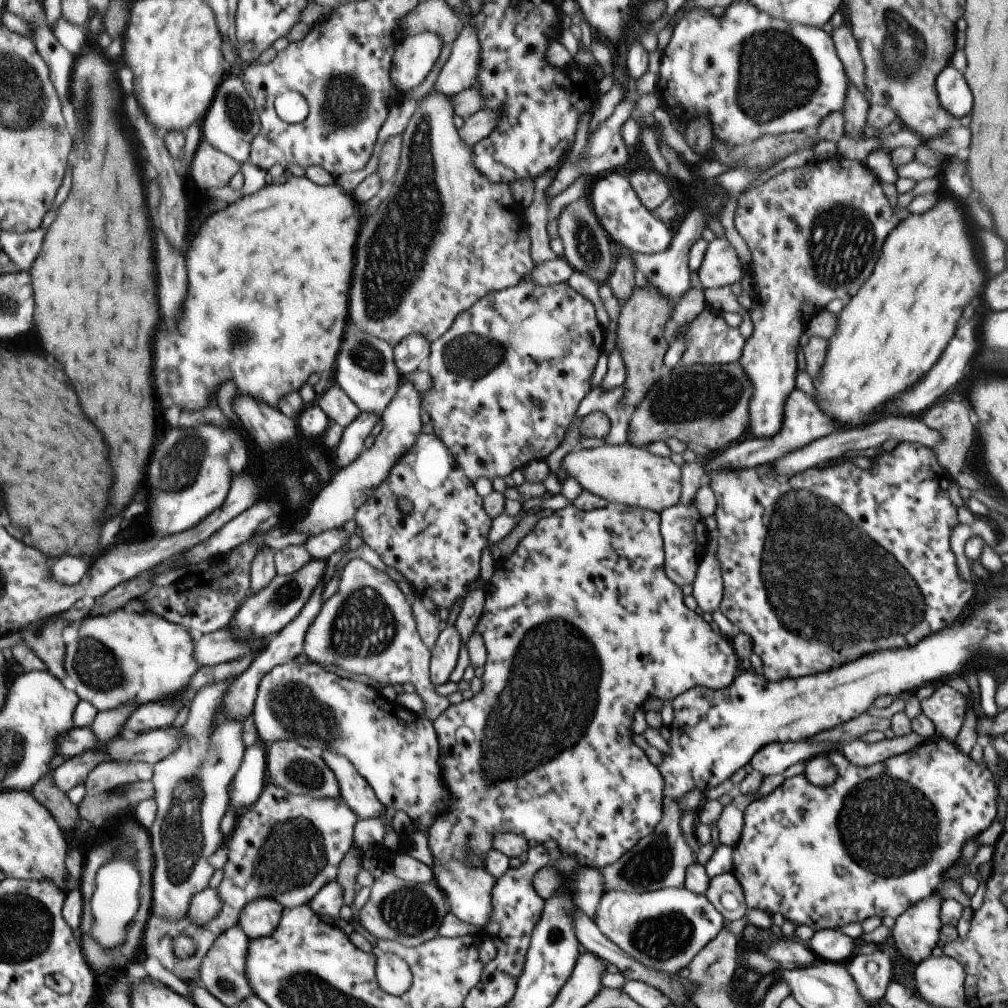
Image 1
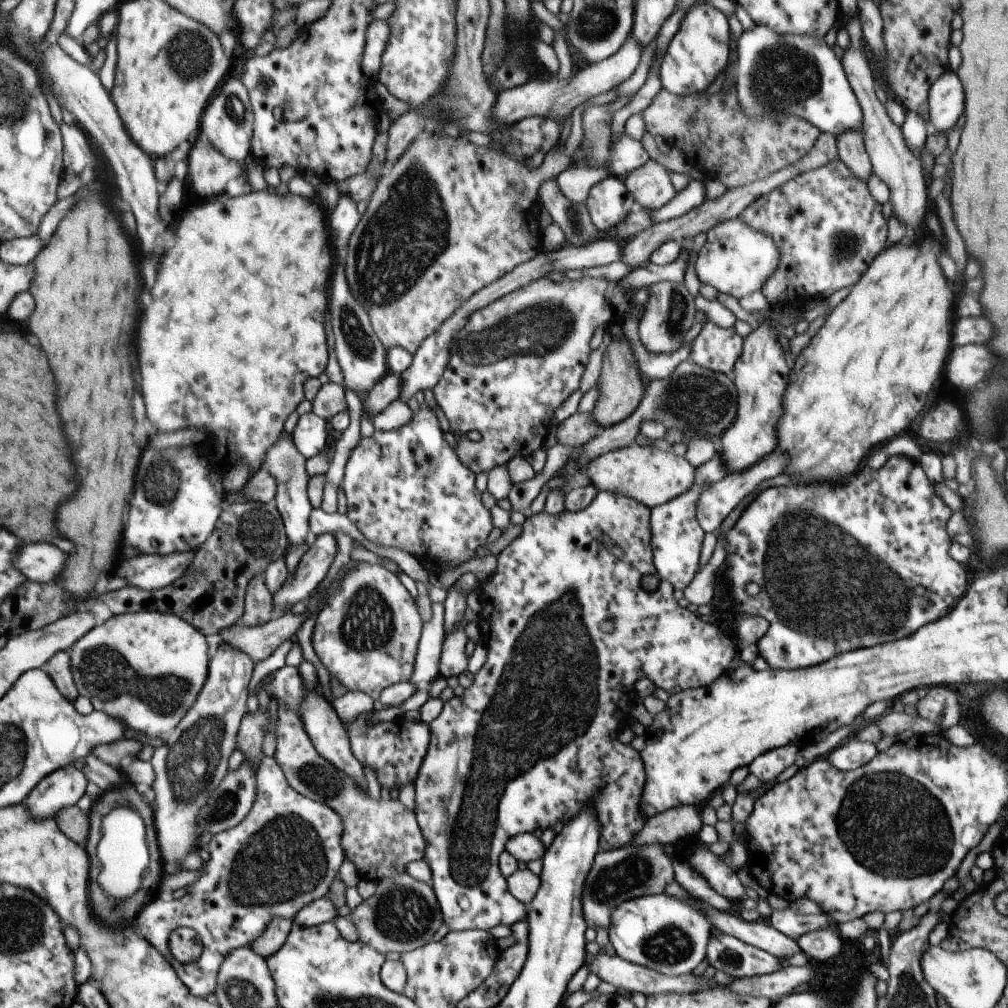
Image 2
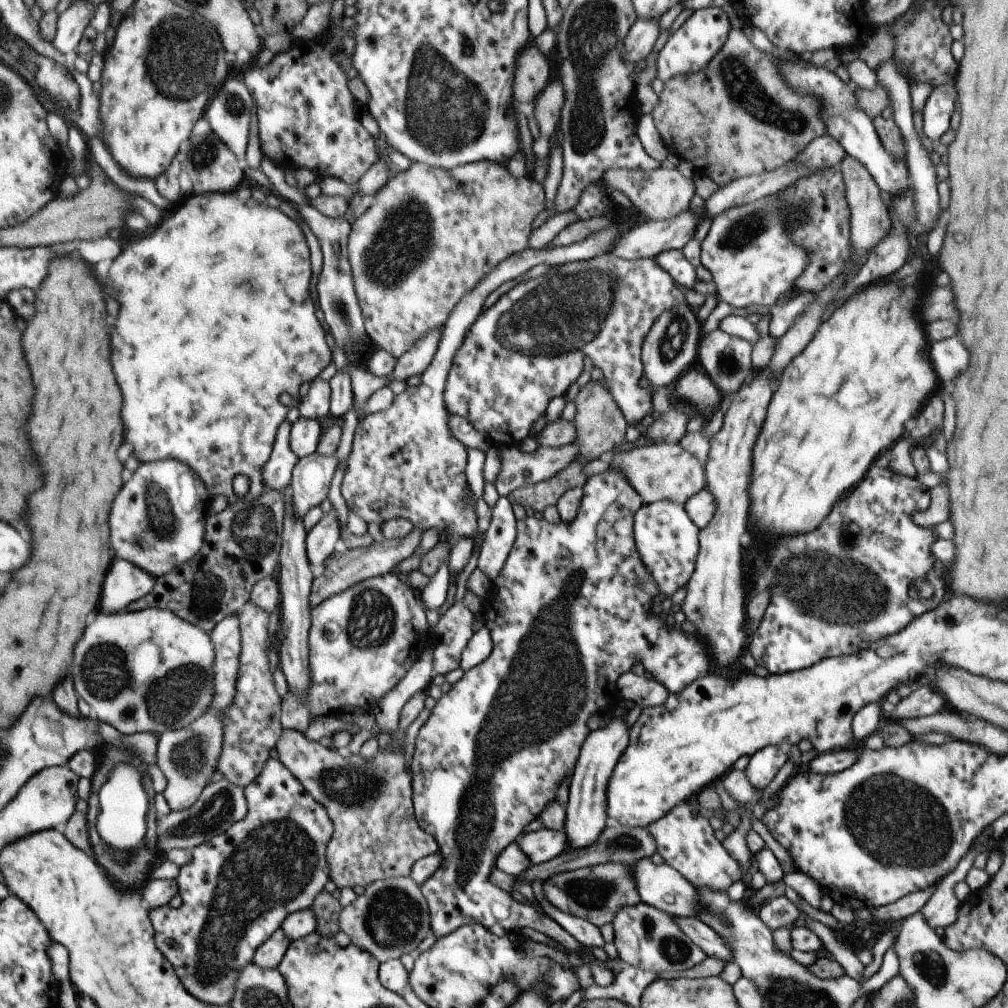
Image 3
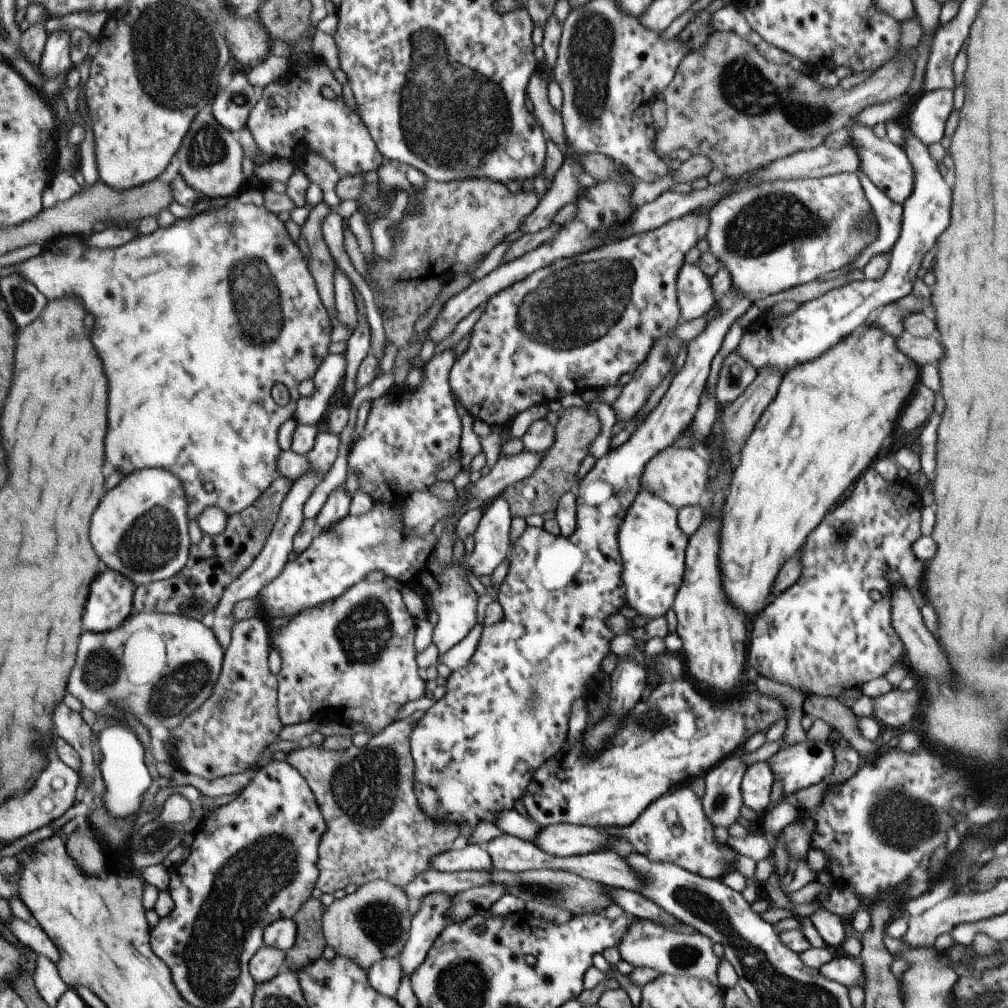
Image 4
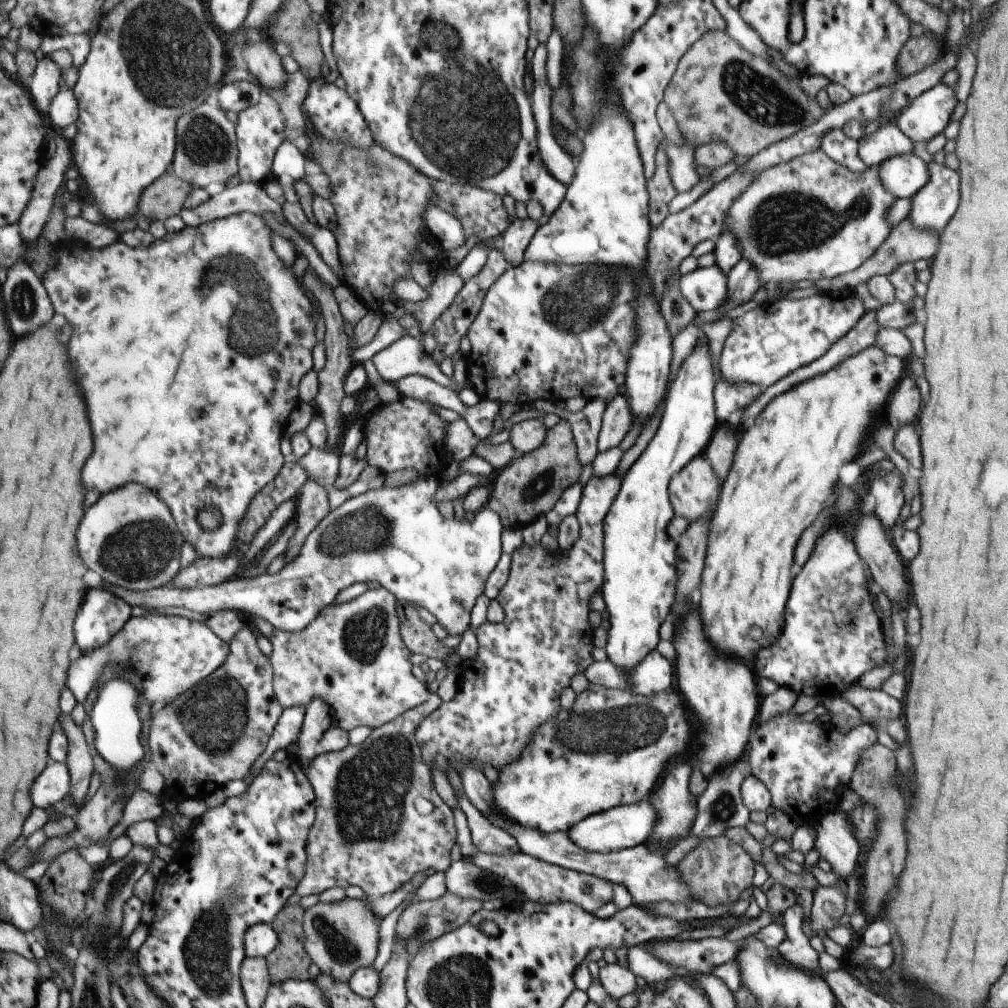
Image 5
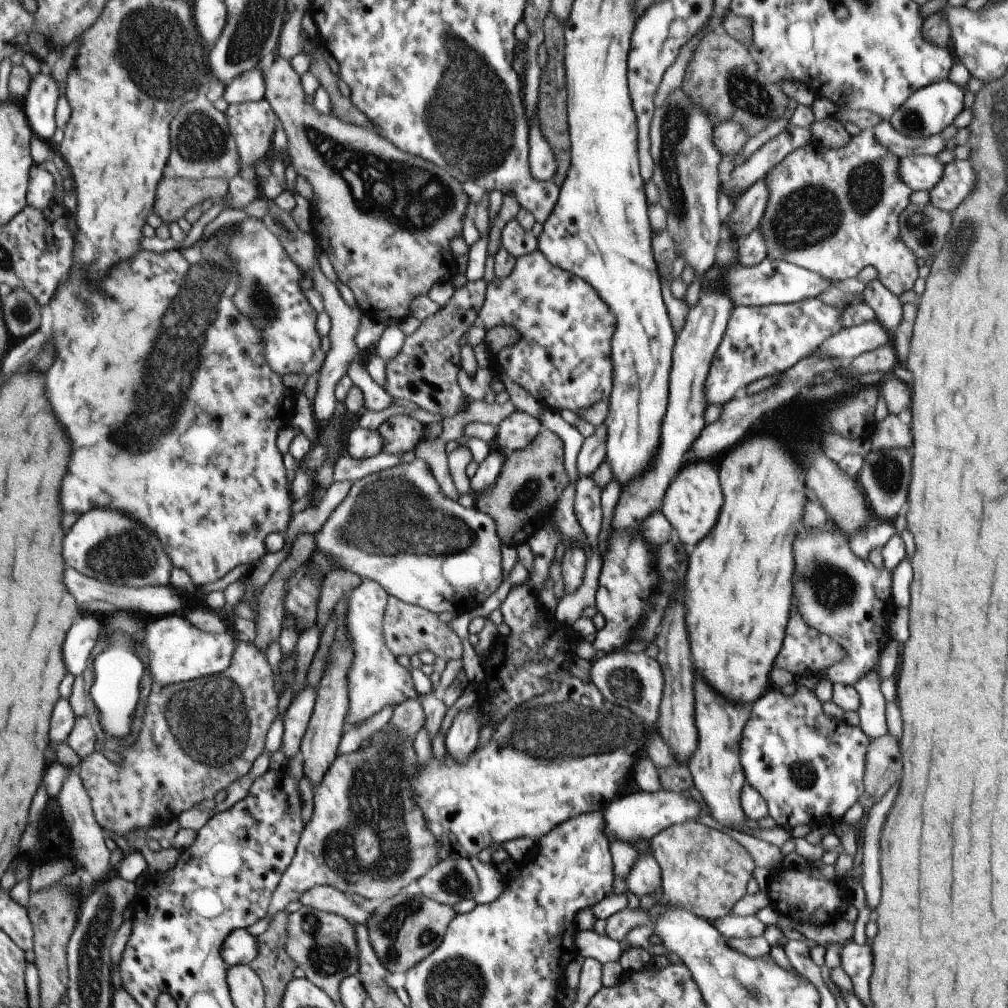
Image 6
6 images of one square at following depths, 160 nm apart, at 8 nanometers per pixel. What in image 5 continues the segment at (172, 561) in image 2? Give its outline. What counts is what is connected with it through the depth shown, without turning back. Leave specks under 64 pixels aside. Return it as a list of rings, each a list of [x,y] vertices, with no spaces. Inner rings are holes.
[[[101,586],[91,588],[73,622],[79,650],[85,652],[87,648],[91,650],[105,644],[130,618],[130,608],[122,598],[117,598],[117,594]]]

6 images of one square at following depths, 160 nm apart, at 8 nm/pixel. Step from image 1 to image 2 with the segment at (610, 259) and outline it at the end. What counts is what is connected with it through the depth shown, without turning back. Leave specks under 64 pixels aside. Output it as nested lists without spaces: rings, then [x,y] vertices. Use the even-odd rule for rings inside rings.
[[[547,179],[538,186],[538,200],[545,208],[552,222],[557,224],[564,236],[564,244],[582,247],[599,239],[597,228],[592,223],[585,204],[573,204],[556,187],[553,179]]]

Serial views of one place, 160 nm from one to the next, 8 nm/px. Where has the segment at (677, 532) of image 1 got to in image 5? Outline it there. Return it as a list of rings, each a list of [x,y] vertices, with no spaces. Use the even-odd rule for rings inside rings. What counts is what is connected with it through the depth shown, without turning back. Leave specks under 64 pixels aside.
[[[705,336],[696,341],[689,356],[685,357],[685,364],[681,363],[679,370],[681,372],[677,372],[673,386],[669,387],[659,428],[643,452],[626,470],[617,496],[613,499],[603,519],[603,582],[600,595],[606,606],[605,610],[609,615],[610,624],[604,651],[607,659],[624,673],[628,673],[638,662],[641,662],[642,658],[645,658],[650,650],[655,649],[655,645],[660,640],[657,628],[669,614],[669,608],[673,602],[673,592],[675,592],[675,584],[677,584],[676,541],[669,538],[666,533],[667,523],[674,515],[668,499],[669,479],[673,473],[680,471],[693,456],[703,452],[705,444],[711,438],[711,432],[717,427],[712,397],[712,390],[717,379],[713,376]]]

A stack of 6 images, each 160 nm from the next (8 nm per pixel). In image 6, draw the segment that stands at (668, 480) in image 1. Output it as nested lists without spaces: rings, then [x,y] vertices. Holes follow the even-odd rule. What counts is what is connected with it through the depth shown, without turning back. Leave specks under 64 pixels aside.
[[[691,462],[683,466],[683,470],[678,472],[668,484],[660,512],[673,527],[675,535],[679,534],[687,550],[691,550],[709,532],[709,528],[713,528],[721,504],[723,502],[721,502],[717,472],[707,462]]]

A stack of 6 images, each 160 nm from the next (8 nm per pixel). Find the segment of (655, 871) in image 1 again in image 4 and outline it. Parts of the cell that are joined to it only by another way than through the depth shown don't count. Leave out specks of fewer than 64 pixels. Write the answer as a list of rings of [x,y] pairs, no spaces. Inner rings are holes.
[[[492,869],[489,884],[505,886],[504,894],[518,897],[523,902],[537,900],[537,902],[542,902],[545,905],[553,905],[559,909],[567,910],[571,915],[583,915],[583,912],[586,914],[602,913],[607,906],[612,905],[605,894],[605,888],[600,883],[573,876],[573,874],[563,872],[563,870],[555,872],[536,869],[511,873]]]

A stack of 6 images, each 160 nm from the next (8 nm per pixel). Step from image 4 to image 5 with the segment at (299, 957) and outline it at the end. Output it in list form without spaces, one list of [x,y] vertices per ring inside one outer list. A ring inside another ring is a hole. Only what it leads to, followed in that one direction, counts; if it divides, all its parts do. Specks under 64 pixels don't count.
[[[299,903],[285,904],[270,923],[278,934],[277,946],[264,956],[270,984],[287,979],[309,980],[305,970],[312,960],[304,949],[305,937],[302,930],[304,910]]]

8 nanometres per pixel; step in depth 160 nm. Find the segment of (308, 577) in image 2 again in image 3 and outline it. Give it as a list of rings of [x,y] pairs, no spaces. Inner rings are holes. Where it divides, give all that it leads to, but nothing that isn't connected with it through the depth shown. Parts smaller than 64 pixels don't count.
[[[335,512],[323,513],[319,521],[306,532],[304,545],[309,566],[321,566],[340,544],[340,528]]]

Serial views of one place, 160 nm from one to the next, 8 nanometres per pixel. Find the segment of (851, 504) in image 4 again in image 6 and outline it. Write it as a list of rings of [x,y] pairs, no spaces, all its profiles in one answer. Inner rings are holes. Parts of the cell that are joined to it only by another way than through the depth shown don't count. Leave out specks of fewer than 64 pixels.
[[[790,609],[784,630],[783,646],[777,653],[777,658],[773,660],[773,668],[783,668],[783,670],[791,672],[793,676],[807,673],[820,680],[825,678],[824,670],[826,668],[838,663],[845,657],[844,648],[841,648],[834,640],[831,640],[830,636],[820,633],[816,628],[811,628],[795,609]]]

